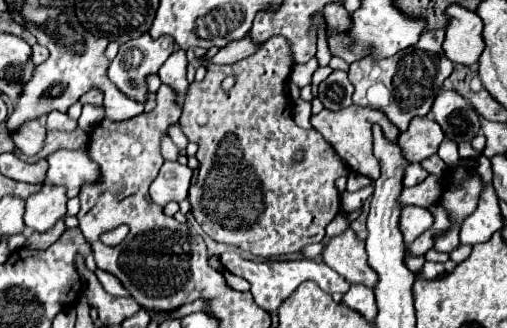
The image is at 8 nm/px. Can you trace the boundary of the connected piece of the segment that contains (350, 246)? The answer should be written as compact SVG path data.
M353 229L329 237L321 257L349 283L363 283L367 287L375 287L375 271L367 267L365 241L359 239Z

